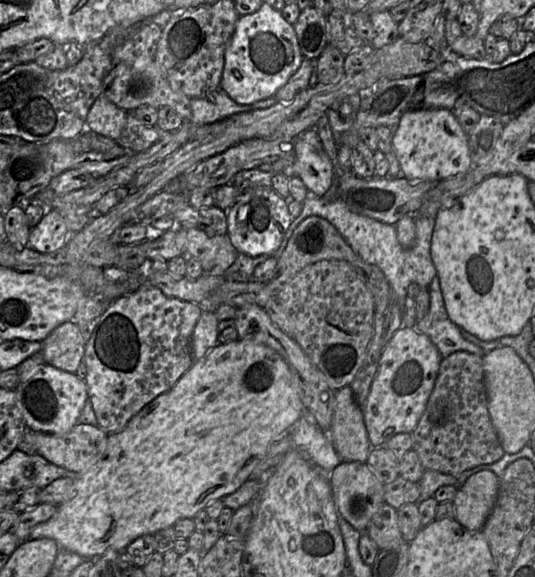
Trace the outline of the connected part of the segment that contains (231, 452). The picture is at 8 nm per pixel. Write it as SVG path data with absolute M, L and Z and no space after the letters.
M237 339L235 341L226 343L226 344L217 344L214 348L212 348L205 357L194 361L190 369L177 381L177 383L168 391L159 396L157 396L154 400L144 406L129 422L128 424L119 432L108 434L108 441L107 446L101 457L98 461L84 474L82 475L75 475L74 476L74 496L69 500L65 501L64 503L57 506L56 513L46 522L43 522L37 525L35 528L32 529L28 540L36 540L41 538L49 538L56 541L60 547L60 549L64 549L70 552L77 553L84 557L86 560L96 559L102 556L105 551L107 550L117 550L117 551L125 551L126 547L134 541L136 538L145 535L145 534L154 534L157 531L172 527L178 520L183 518L194 518L195 515L200 512L201 510L205 509L211 502L224 498L225 496L232 494L235 492L250 476L251 472L254 468L258 465L258 463L262 460L264 455L266 454L268 447L270 444L277 439L282 434L287 434L289 429L307 412L299 394L296 389L296 384L292 379L291 373L282 359L282 357L275 352L269 346L256 342L254 340L249 339Z

